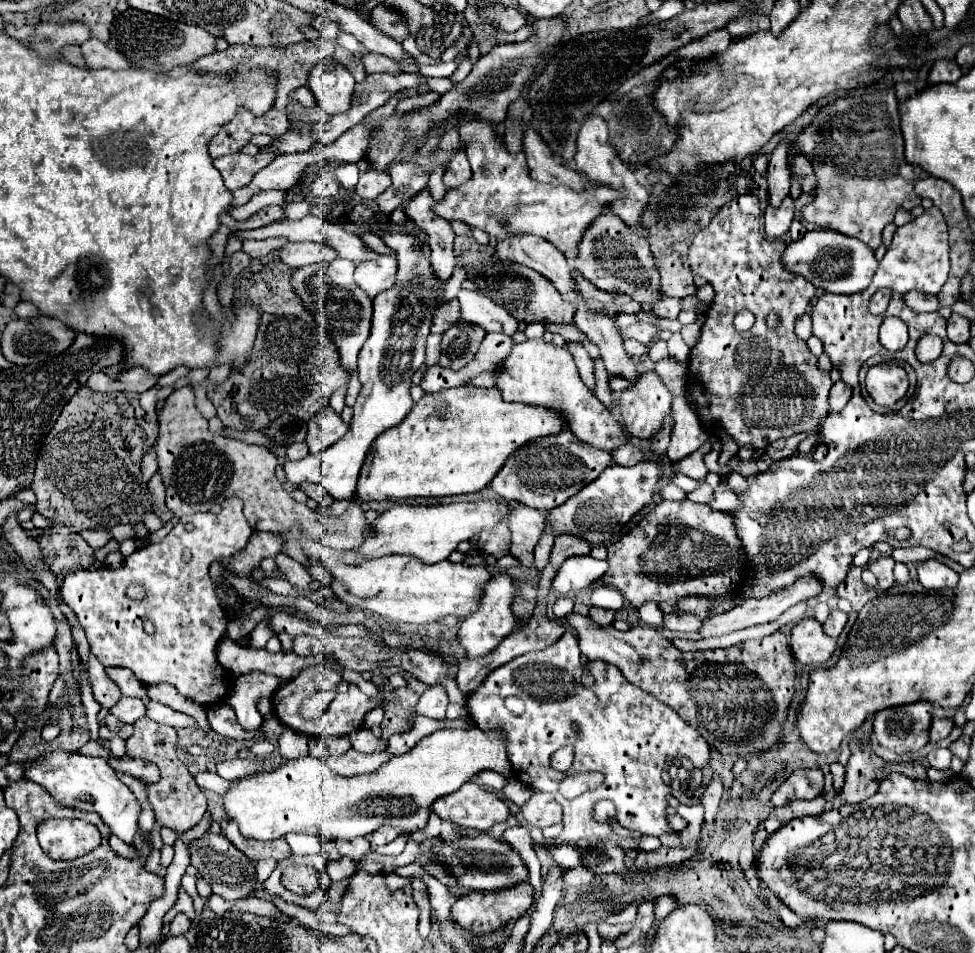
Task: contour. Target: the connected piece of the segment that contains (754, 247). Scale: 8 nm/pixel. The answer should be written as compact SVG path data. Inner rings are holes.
M741 194L741 196L735 196L733 200L729 200L729 202L713 216L713 220L709 222L709 226L703 228L699 234L695 234L695 238L693 238L691 246L689 246L689 268L691 268L691 274L703 276L703 278L715 288L717 296L715 296L713 304L709 306L709 310L707 310L707 314L705 314L705 324L703 324L703 328L701 328L701 338L699 338L699 342L697 342L697 344L693 346L693 350L691 350L689 372L687 372L687 374L689 374L689 376L687 376L687 394L689 394L689 400L691 400L691 402L695 404L695 408L697 408L697 414L701 416L701 424L703 424L707 430L711 430L713 426L715 426L715 428L721 428L721 430L723 430L727 436L731 436L739 446L741 446L741 444L751 444L751 446L755 446L755 448L767 448L769 444L773 444L773 442L779 440L779 438L787 438L787 436L801 434L801 432L805 432L805 434L809 434L809 436L815 436L815 430L819 428L821 420L827 416L827 410L829 410L827 398L829 398L829 390L831 390L833 382L831 382L829 374L823 374L823 372L817 370L817 366L815 366L815 364L817 364L817 358L809 352L809 348L807 348L807 344L805 344L803 340L795 338L795 332L793 332L793 322L795 322L797 316L801 316L801 314L805 312L807 304L809 304L811 298L815 296L815 286L813 286L805 276L793 274L793 272L789 272L789 270L783 266L781 256L783 256L785 248L787 248L785 242L781 242L781 240L769 242L769 240L765 240L765 238L761 236L761 208L759 208L759 198L757 198L755 194ZM741 310L749 310L749 312L753 312L755 318L757 318L755 324L753 324L753 328L747 330L747 332L737 332L737 330L735 330L735 324L733 324L735 314L741 312ZM769 312L777 312L779 318L781 318L781 326L779 326L777 330L767 330L765 324L763 324L763 322L765 322L765 316L767 316Z

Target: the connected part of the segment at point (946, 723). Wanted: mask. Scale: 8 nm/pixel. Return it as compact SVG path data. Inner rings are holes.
M935 718L931 724L931 742L939 742L943 738L947 738L947 734L953 728L953 720L951 718Z

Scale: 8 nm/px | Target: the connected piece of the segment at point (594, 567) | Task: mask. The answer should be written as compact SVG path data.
M571 556L557 570L553 580L553 588L559 594L567 594L571 590L579 590L605 574L609 564L605 560L597 560L593 556Z

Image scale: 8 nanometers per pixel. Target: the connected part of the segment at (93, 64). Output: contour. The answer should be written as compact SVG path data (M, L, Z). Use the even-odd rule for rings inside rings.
M89 38L81 44L81 52L85 58L85 64L89 68L111 68L111 70L123 70L129 68L131 62L117 50L111 50L97 38Z

